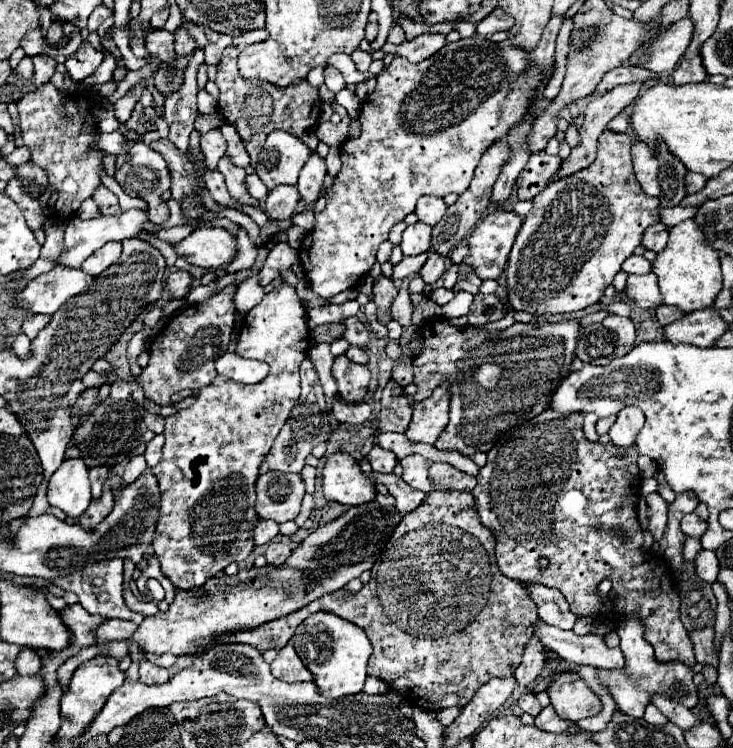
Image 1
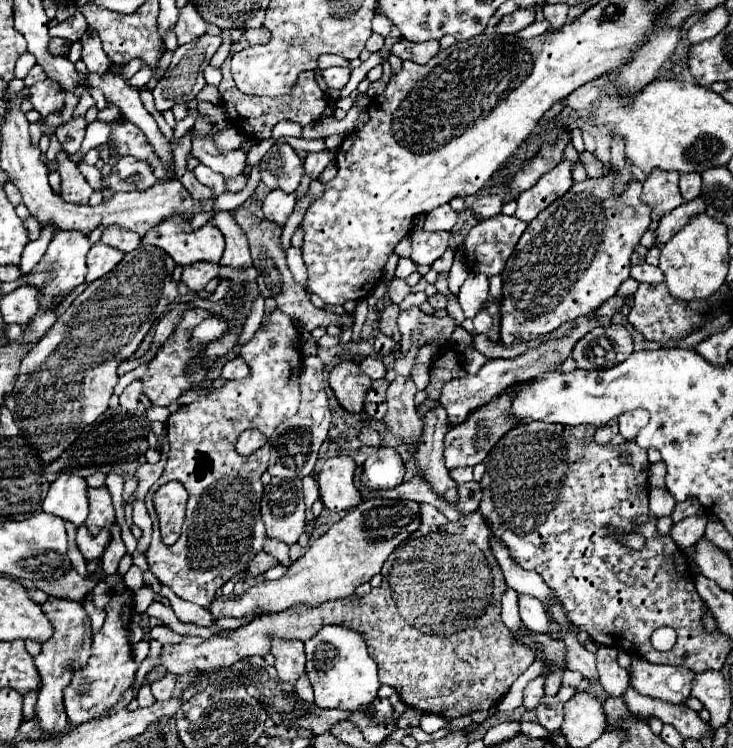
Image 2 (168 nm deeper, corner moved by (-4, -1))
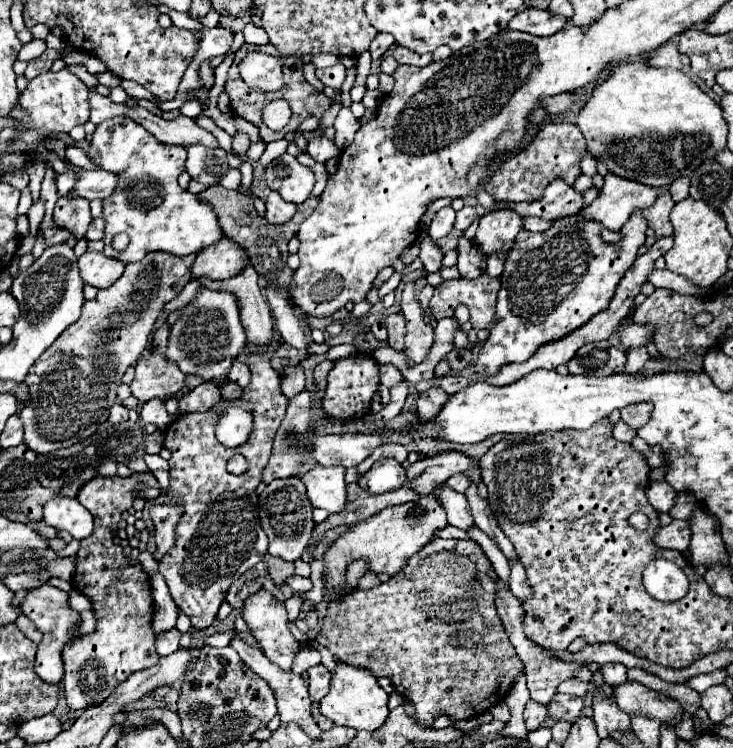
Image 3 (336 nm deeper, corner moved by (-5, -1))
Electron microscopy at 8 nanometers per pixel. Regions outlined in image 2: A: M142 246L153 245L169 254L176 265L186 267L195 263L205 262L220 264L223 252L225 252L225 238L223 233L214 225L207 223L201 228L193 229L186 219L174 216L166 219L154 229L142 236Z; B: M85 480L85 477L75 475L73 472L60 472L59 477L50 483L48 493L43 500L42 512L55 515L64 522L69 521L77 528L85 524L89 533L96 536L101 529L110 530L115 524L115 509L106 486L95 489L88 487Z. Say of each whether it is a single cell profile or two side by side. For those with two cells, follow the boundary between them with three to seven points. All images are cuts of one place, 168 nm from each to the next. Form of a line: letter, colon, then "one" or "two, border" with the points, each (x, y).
A: one
B: two, border (88, 487), (86, 492), (88, 513), (84, 523)

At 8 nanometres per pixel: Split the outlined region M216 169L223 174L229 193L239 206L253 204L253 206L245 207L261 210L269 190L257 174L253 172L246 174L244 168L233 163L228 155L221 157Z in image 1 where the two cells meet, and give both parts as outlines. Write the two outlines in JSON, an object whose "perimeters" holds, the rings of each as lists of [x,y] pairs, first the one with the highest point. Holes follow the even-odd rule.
{"perimeters":[[[[223,155],[216,169],[223,174],[229,193],[239,206],[241,204],[253,204],[253,206],[245,207],[261,210],[262,205],[259,201],[247,194],[246,177],[248,174],[245,173],[244,168],[240,168],[239,165],[233,163],[228,155]]],[[[251,172],[251,174],[246,177],[246,190],[247,194],[250,194],[251,198],[255,198],[261,205],[263,205],[265,198],[269,190],[267,186],[261,182],[261,179],[257,174]]]]}

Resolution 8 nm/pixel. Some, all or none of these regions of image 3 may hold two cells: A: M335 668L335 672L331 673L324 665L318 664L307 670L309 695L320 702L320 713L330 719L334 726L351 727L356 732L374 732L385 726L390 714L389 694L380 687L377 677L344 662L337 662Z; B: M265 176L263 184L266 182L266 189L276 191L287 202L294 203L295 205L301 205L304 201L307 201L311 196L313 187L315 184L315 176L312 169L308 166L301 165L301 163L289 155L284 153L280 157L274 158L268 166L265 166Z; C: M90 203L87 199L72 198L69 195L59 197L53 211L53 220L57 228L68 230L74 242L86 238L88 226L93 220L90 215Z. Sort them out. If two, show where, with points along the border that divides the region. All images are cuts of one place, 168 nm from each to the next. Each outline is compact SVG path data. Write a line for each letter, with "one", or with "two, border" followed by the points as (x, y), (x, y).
A: two, border (331, 673), (329, 691), (318, 700)
B: one
C: one

